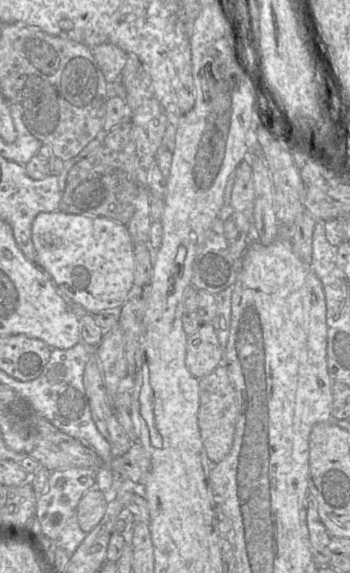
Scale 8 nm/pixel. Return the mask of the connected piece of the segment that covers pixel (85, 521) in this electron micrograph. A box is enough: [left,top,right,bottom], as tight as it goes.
[77,484,116,533]

